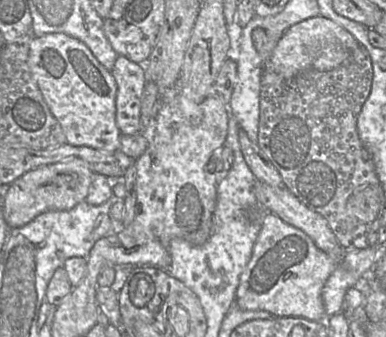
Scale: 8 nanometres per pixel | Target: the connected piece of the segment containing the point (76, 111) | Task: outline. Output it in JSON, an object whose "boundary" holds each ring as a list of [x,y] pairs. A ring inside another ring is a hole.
{"boundary":[[[63,33],[35,36],[28,65],[68,144],[118,153],[122,133],[116,123],[117,84],[84,43]]]}

